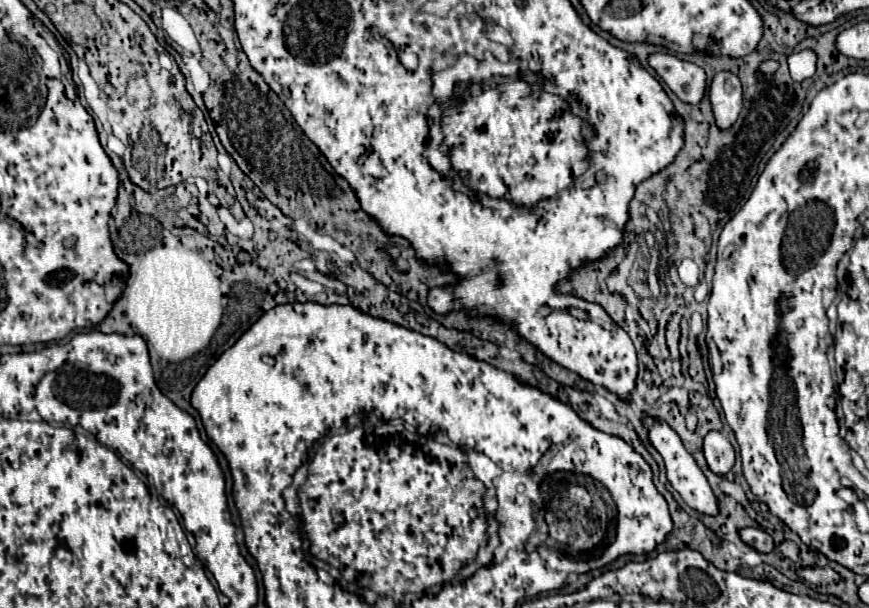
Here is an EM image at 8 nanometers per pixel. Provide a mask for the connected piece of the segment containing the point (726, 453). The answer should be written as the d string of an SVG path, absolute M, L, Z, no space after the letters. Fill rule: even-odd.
M709 431L705 435L703 453L709 469L717 475L725 475L735 463L735 449L721 431Z

